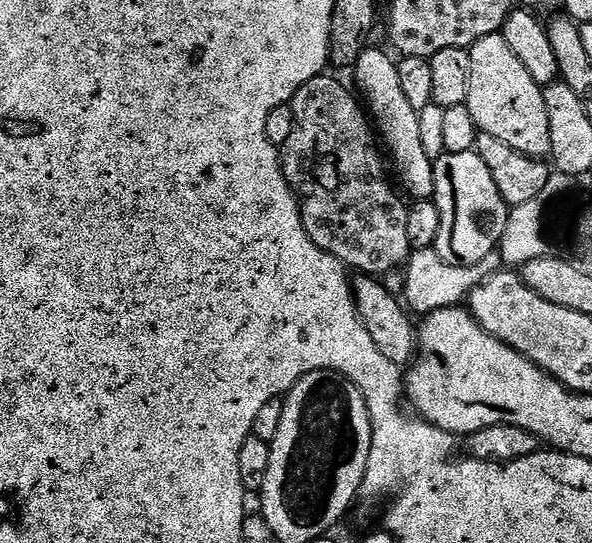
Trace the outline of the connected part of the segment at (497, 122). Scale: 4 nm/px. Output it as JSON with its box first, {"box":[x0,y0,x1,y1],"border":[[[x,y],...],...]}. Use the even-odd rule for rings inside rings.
{"box":[466,34,550,157],"border":[[[502,34],[486,36],[476,44],[472,44],[469,51],[473,62],[473,82],[469,82],[469,98],[466,106],[476,129],[485,134],[493,134],[493,138],[501,138],[501,142],[513,146],[513,150],[521,150],[521,154],[526,156],[550,157],[549,114],[545,114],[543,88],[531,77],[529,70],[521,66],[521,58],[517,58],[517,54],[509,50],[509,42],[505,42]]]}

